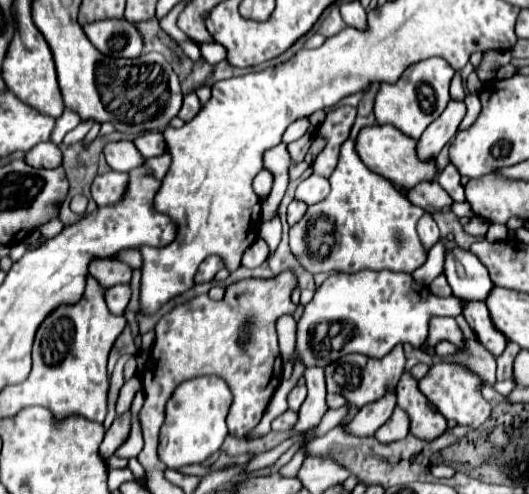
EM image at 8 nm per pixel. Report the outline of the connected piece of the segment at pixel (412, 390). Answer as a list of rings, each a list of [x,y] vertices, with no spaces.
[[[404,373],[398,381],[398,407],[402,407],[410,417],[410,433],[424,441],[434,441],[440,437],[448,423],[446,419],[432,409],[430,401],[420,393],[418,381],[410,377],[410,373]]]

